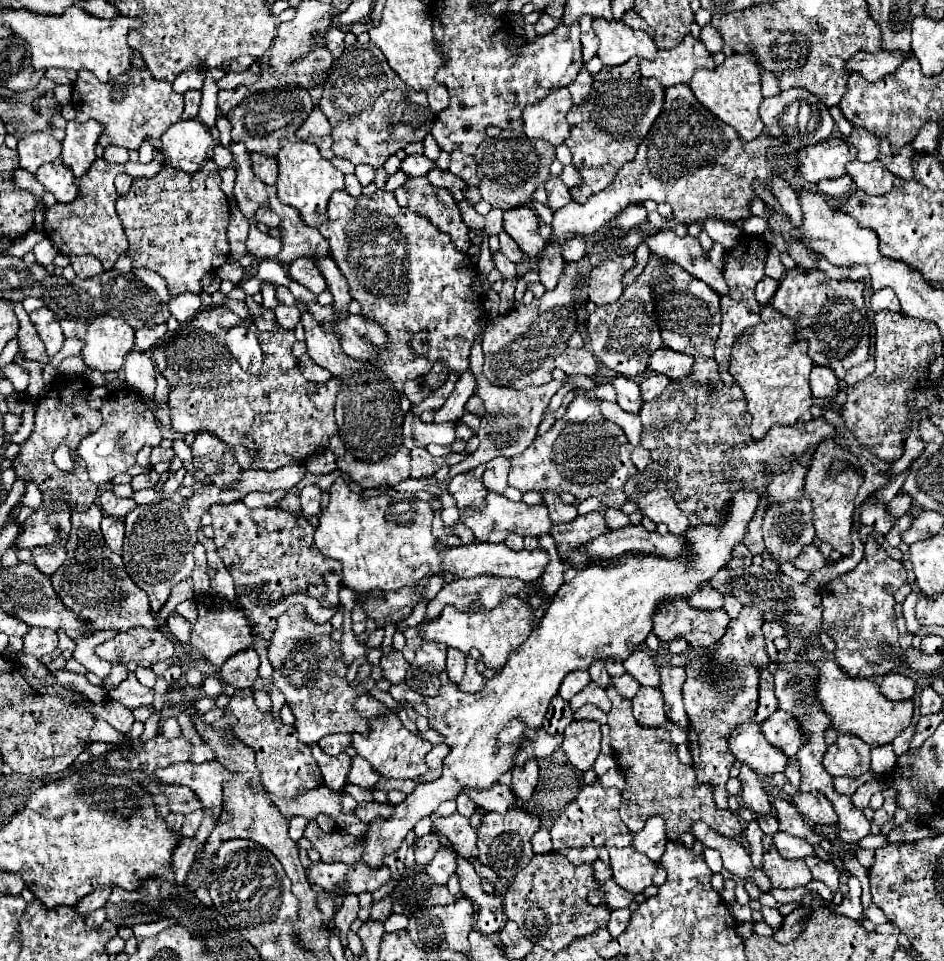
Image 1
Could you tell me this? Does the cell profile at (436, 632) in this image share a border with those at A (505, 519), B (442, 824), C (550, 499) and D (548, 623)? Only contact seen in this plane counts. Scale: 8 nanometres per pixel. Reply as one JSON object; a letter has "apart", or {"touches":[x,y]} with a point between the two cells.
{"A":"apart","B":"apart","C":"apart","D":{"touches":[516,649]}}

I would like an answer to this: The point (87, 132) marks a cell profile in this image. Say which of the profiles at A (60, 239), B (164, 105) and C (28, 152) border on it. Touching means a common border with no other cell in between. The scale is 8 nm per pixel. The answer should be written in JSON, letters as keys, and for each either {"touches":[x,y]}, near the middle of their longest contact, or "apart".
{"A":{"touches":[87,169]},"B":{"touches":[96,121]},"C":{"touches":[61,148]}}

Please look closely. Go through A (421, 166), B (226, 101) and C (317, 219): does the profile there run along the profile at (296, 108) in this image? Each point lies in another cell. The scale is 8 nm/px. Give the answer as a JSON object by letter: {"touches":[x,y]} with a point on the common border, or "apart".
{"A":"apart","B":{"touches":[238,104]},"C":{"touches":[281,141]}}

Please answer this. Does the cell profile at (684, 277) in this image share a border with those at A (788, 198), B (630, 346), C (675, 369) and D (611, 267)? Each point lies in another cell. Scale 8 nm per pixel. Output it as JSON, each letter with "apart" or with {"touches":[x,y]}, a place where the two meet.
{"A":"apart","B":{"touches":[653,300]},"C":{"touches":[678,351]},"D":"apart"}

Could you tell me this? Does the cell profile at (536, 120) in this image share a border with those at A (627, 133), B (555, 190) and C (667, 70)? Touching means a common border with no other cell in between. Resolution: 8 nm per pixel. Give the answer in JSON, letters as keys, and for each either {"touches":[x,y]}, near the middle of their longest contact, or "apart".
{"A":{"touches":[568,124]},"B":"apart","C":"apart"}

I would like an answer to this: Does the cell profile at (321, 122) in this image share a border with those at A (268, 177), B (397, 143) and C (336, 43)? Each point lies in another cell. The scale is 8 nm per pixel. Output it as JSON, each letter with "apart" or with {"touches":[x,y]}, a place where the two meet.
{"A":"apart","B":{"touches":[326,118]},"C":"apart"}

